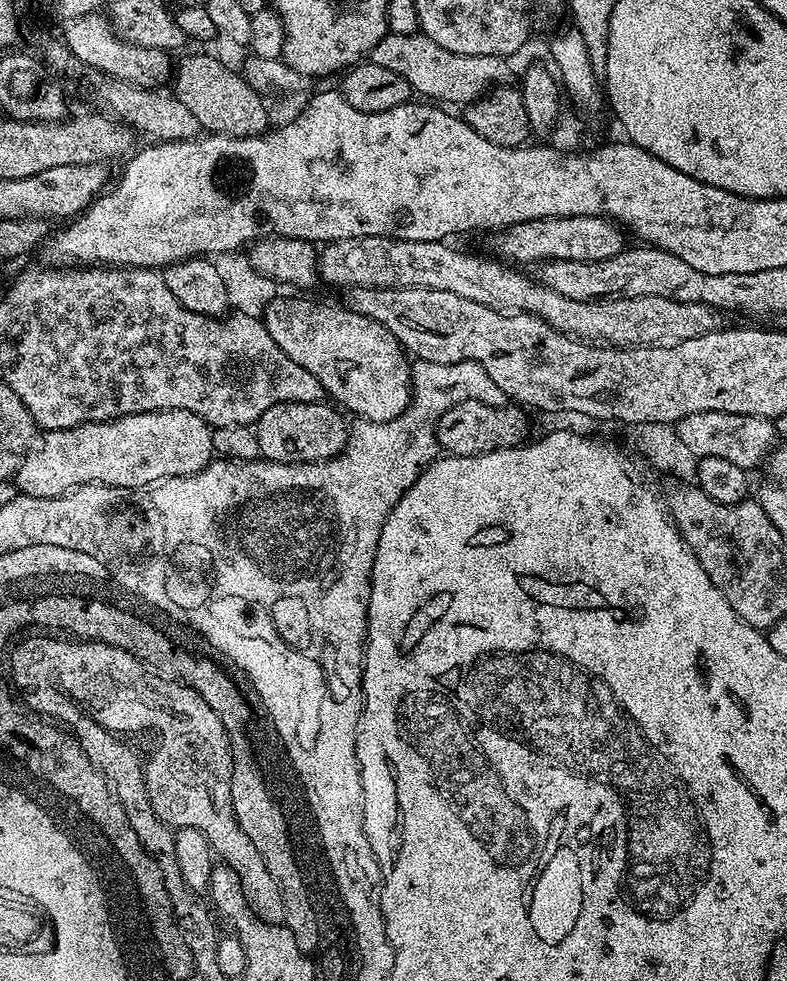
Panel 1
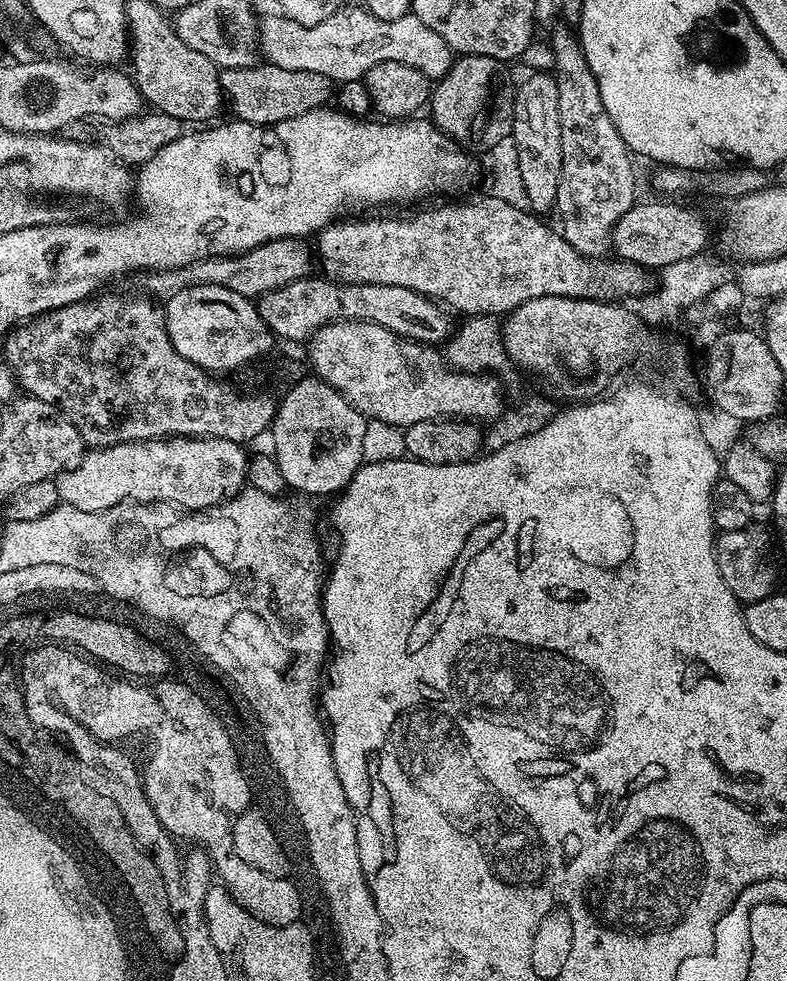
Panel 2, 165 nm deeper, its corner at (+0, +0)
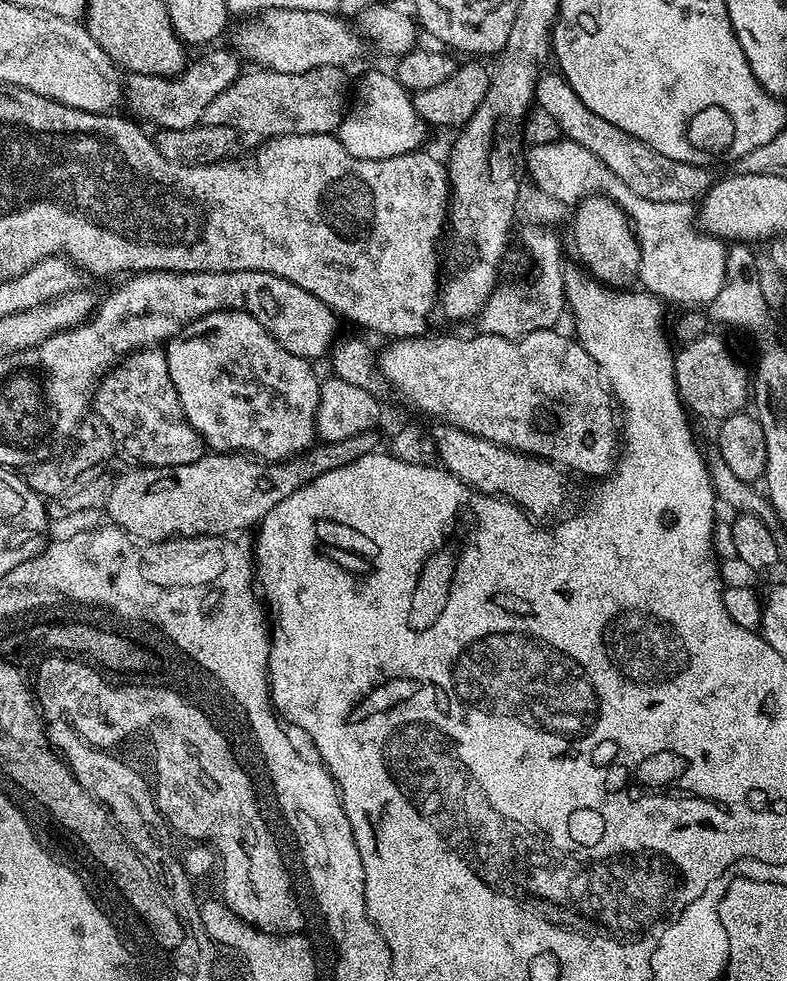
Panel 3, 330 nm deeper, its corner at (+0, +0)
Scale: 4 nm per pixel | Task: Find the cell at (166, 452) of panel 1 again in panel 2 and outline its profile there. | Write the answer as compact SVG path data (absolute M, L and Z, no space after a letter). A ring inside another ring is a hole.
M170 436L159 440L122 442L109 448L85 451L77 464L55 477L61 501L78 510L106 510L115 504L163 502L184 510L212 508L245 487L248 478L245 449L241 445L213 436Z

